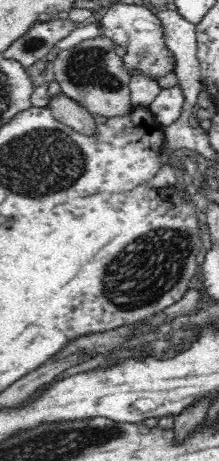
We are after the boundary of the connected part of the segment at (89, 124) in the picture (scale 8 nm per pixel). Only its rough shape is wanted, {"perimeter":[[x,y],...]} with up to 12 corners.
{"perimeter":[[63,92],[47,107],[79,134],[96,134],[92,113]]}

